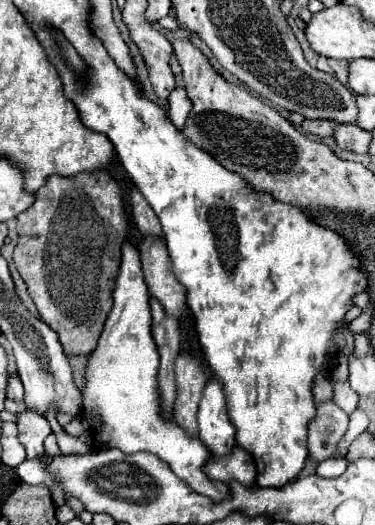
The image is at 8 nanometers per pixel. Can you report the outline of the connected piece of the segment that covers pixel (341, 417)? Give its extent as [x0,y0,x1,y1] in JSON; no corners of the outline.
[308,401,348,461]

